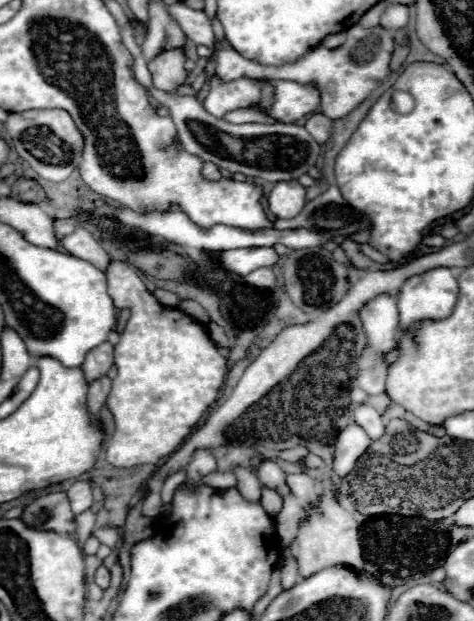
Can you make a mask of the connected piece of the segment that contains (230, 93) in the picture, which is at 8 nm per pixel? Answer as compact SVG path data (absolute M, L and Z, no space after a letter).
M213 76L209 80L209 94L205 96L203 106L215 118L223 118L225 114L239 108L259 108L263 86L265 82L245 78L245 76L231 82Z

